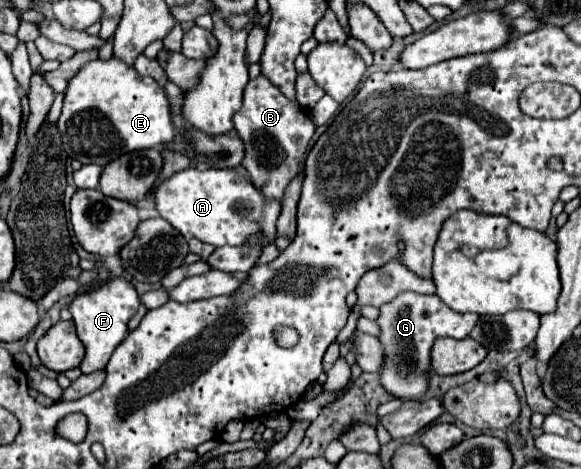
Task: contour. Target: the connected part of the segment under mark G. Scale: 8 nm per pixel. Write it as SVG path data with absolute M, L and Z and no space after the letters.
M404 291L396 295L390 303L380 307L380 315L376 319L380 327L380 343L384 347L384 365L380 369L380 385L394 397L400 399L422 399L428 391L428 369L430 367L410 367L412 359L428 359L430 349L438 337L464 339L474 329L478 315L456 313L446 307L438 295L420 295L414 291Z

